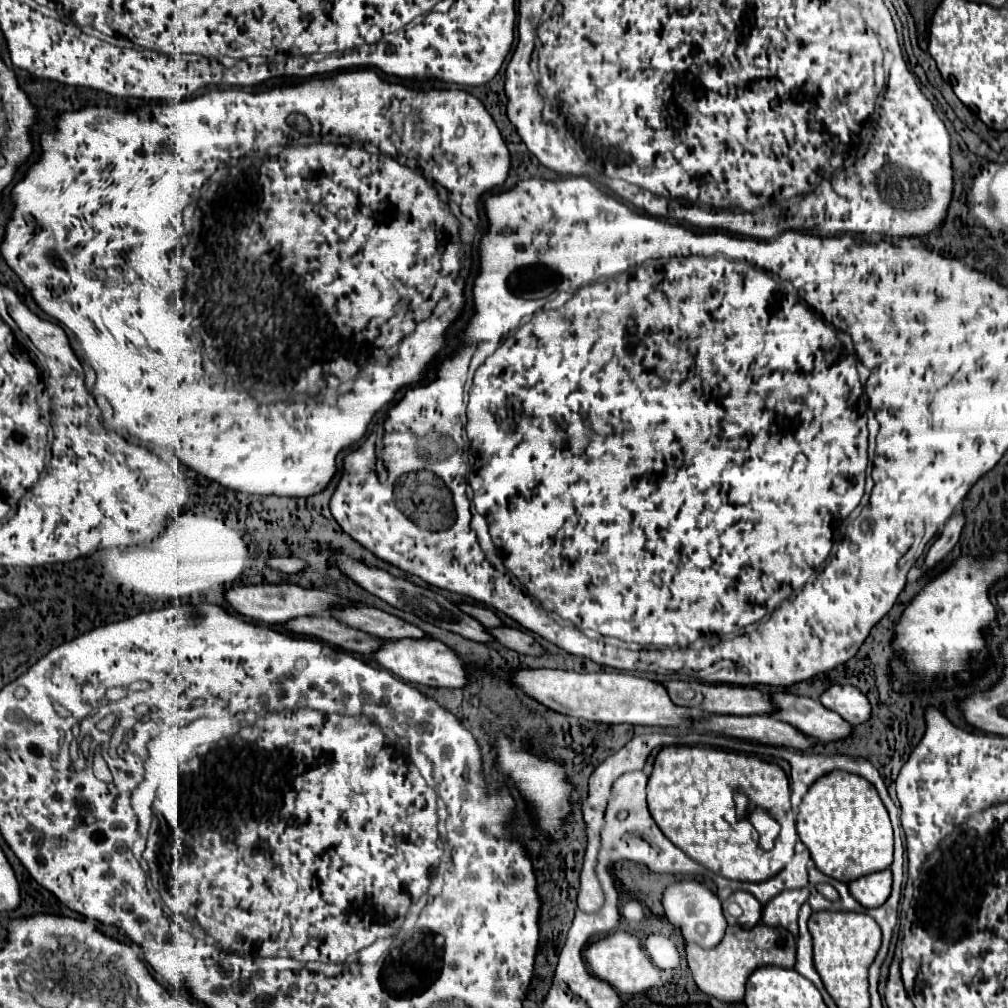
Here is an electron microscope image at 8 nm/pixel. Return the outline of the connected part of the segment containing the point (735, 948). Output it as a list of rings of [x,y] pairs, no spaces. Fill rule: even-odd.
[[[763,923],[755,925],[753,929],[727,927],[723,941],[713,949],[703,949],[695,943],[687,943],[687,963],[697,987],[703,993],[719,1001],[739,1003],[745,995],[745,983],[755,969],[767,965],[791,969],[795,965],[795,937],[787,929],[767,927]]]

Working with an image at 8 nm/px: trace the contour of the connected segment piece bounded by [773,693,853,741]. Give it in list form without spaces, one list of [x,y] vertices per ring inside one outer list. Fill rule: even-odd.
[[[773,693],[773,701],[777,705],[777,719],[791,723],[817,741],[839,741],[853,733],[853,727],[849,727],[839,713],[833,713],[815,699],[791,693]]]

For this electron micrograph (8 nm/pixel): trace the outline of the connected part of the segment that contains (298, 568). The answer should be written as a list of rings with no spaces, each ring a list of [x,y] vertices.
[[[285,557],[285,559],[271,559],[269,565],[273,569],[279,569],[283,573],[301,573],[305,571],[307,563],[303,559],[297,559],[297,557]]]

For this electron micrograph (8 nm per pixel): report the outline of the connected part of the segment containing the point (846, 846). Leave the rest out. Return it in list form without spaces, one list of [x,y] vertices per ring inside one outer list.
[[[831,771],[809,787],[799,805],[797,833],[817,869],[843,883],[889,869],[893,861],[893,827],[877,789],[863,777],[845,771]]]

